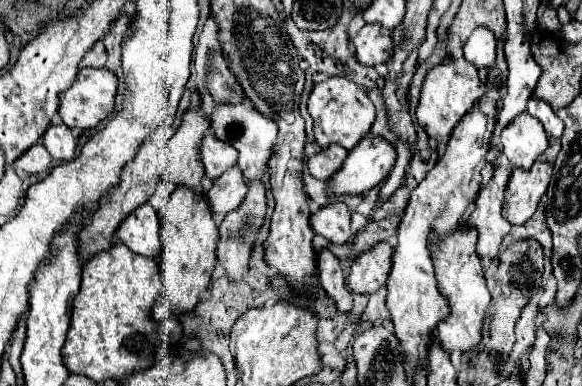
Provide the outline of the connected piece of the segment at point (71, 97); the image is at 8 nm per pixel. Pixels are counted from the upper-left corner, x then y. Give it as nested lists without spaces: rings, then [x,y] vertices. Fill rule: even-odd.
[[[85,66],[85,68],[79,70],[79,74],[77,74],[75,82],[71,84],[71,88],[61,92],[57,114],[61,116],[61,120],[69,128],[73,128],[73,126],[77,126],[81,130],[93,128],[111,114],[115,94],[117,94],[117,78],[113,76],[113,72],[109,72],[107,68],[89,68],[89,66]]]

